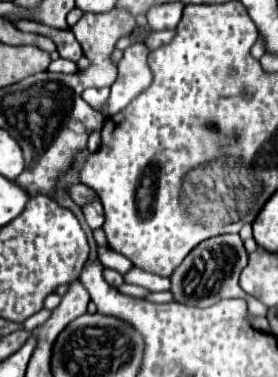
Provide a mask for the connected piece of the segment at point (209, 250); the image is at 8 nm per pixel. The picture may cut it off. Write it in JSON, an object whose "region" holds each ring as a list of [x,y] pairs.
{"region":[[[216,235],[192,249],[188,257],[174,269],[170,277],[170,293],[174,295],[174,301],[188,303],[194,307],[210,307],[222,299],[230,297],[244,297],[246,293],[238,285],[240,271],[244,269],[248,261],[248,253],[244,249],[244,243],[240,235]]]}

